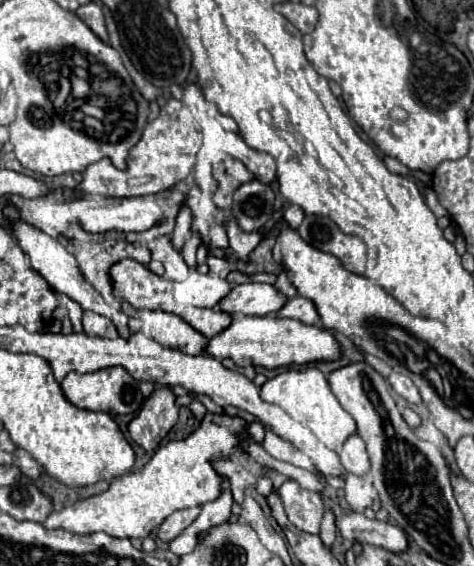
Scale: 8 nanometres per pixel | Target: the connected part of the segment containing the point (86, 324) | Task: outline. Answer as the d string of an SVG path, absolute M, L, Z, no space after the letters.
M85 312L83 316L83 328L85 328L85 334L89 336L101 336L101 338L119 338L117 334L117 328L113 326L113 322L101 314L95 314L95 312Z

